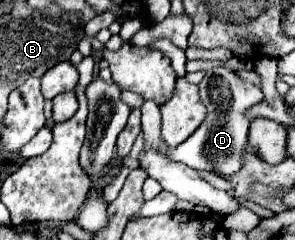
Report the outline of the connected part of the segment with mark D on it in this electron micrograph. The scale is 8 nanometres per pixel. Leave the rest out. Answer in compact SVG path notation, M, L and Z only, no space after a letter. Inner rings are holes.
M214 67L200 83L200 99L206 105L208 117L202 121L200 129L196 129L196 133L192 133L188 141L184 141L184 145L178 145L170 153L170 159L184 163L196 171L214 171L226 177L234 175L240 171L242 153L248 147L250 119L246 119L246 111L264 99L262 89L254 83L242 81L234 75L234 71L226 67Z

